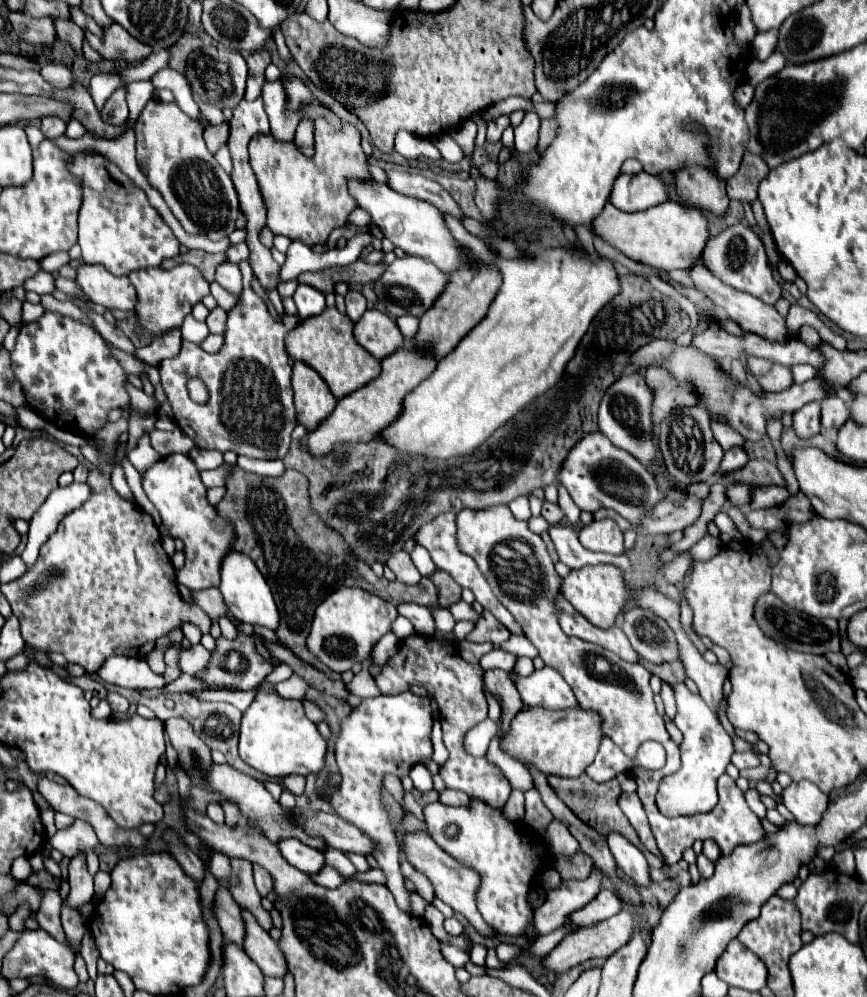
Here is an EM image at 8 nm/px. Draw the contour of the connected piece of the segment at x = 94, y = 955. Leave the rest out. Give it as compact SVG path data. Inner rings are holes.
M88 931L83 937L80 954L85 960L90 979L95 981L98 974L97 960L100 956L94 937L90 931Z

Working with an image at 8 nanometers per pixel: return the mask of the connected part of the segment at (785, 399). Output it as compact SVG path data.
M653 340L641 346L639 350L635 350L629 358L631 358L631 364L637 368L649 368L649 366L665 368L669 374L675 376L675 380L679 380L679 384L687 382L689 386L693 386L693 390L699 392L697 406L703 406L711 418L721 418L723 422L731 424L731 428L735 428L747 442L759 442L761 438L767 436L769 418L781 418L783 414L799 410L807 402L823 400L829 396L829 390L831 390L821 378L813 378L813 380L807 380L805 384L793 384L783 392L767 392L767 390L755 392L747 384L737 382L719 364L719 358L699 352L691 346L687 348L673 346L673 340Z

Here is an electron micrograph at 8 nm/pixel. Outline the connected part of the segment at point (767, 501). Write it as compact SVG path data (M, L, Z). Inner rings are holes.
M759 486L751 498L751 508L773 508L789 498L785 486Z

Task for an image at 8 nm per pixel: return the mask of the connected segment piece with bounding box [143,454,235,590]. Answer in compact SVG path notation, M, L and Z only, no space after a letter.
M171 454L171 456L165 456L165 458L157 460L143 476L143 490L145 490L147 498L153 502L153 506L157 508L165 532L171 538L179 538L185 546L185 566L181 570L177 570L177 582L191 588L191 590L217 588L221 584L223 558L229 554L229 550L233 546L233 540L235 540L235 528L233 528L229 518L221 516L217 512L217 508L213 504L209 504L207 488L201 482L199 470L193 464L193 460L189 456L183 456L183 454Z

